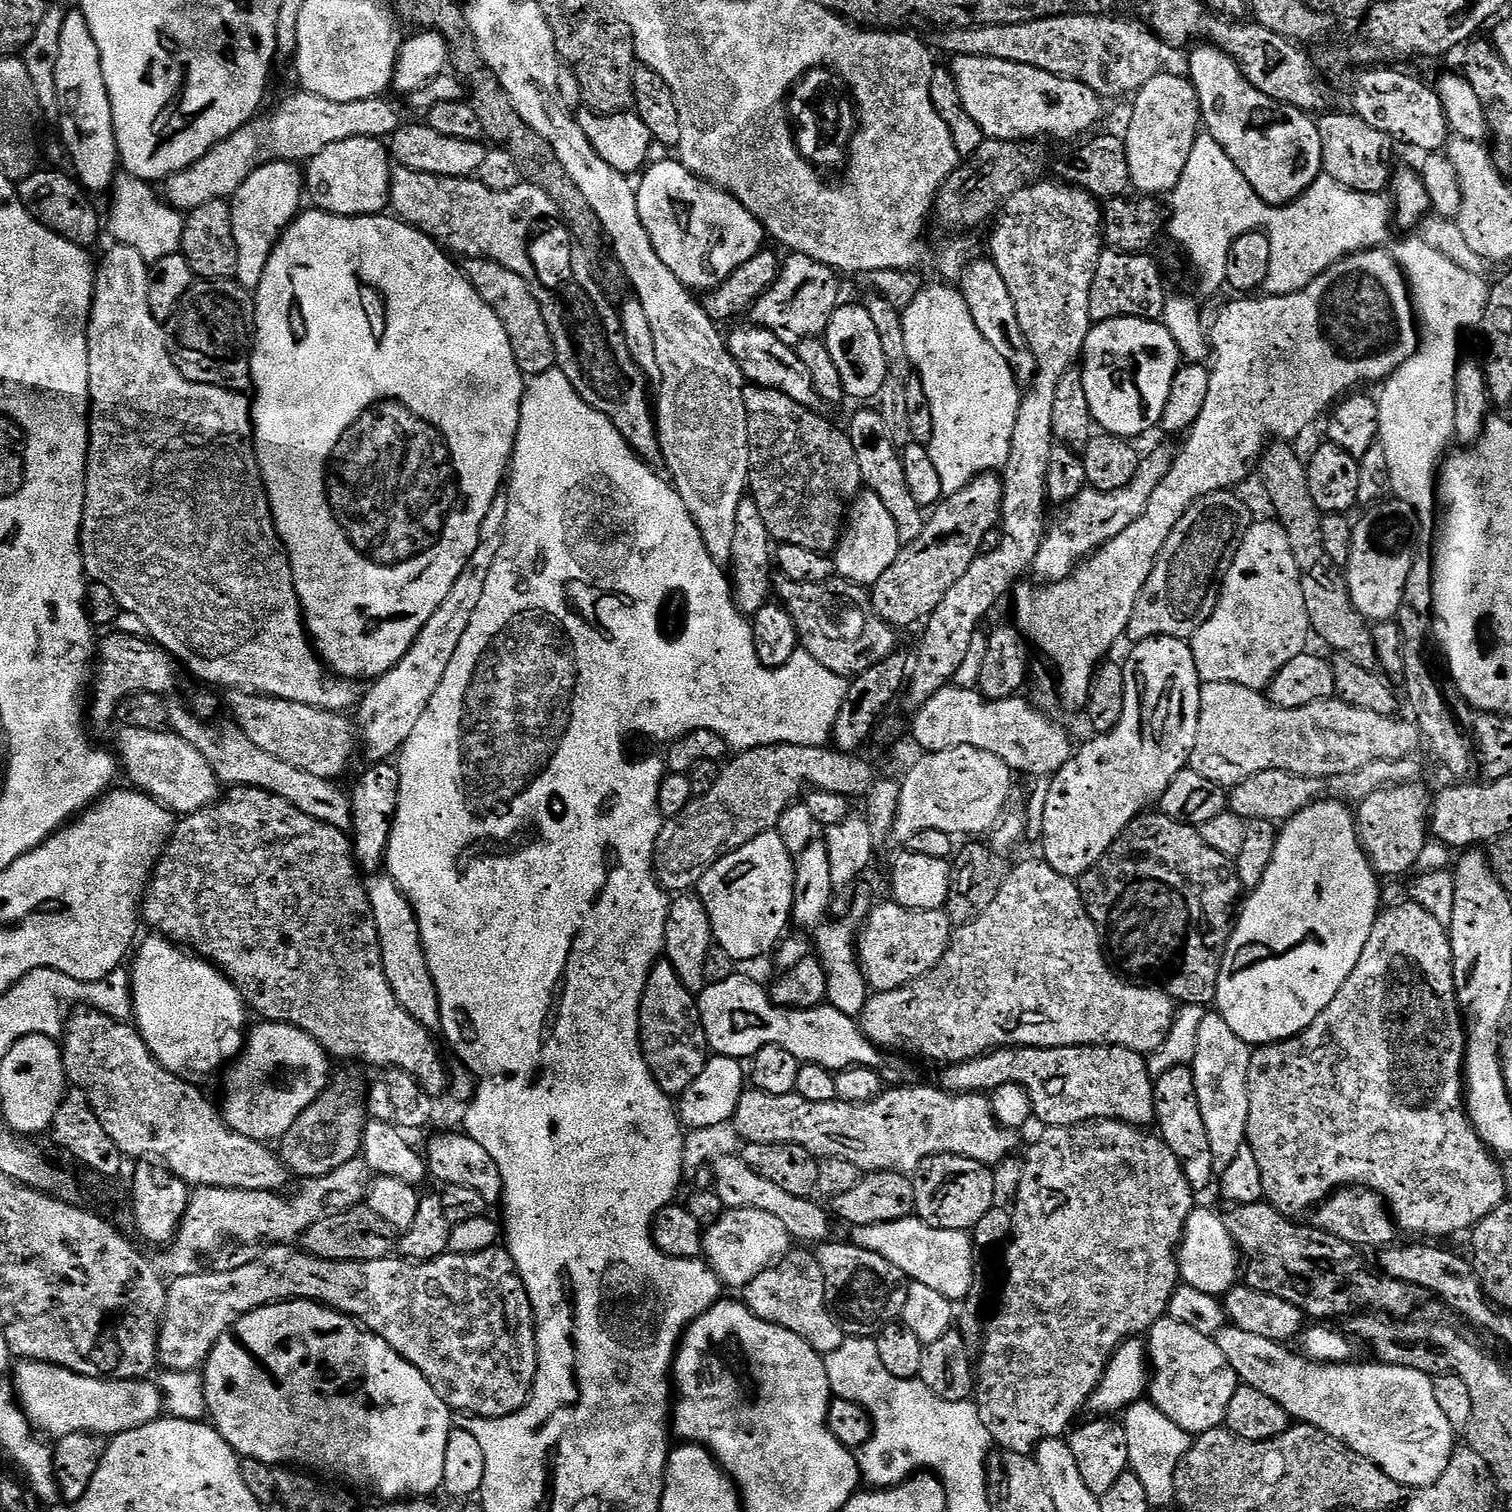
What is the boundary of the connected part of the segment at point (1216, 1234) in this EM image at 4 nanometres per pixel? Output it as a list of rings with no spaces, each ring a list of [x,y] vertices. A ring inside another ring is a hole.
[[[1200,1206],[1193,1207],[1184,1227],[1184,1239],[1180,1241],[1178,1263],[1181,1281],[1207,1296],[1223,1298],[1237,1286],[1242,1276],[1242,1257],[1221,1213]]]

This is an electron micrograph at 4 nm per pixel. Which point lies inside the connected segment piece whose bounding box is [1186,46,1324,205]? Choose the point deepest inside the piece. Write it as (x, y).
(1277, 147)

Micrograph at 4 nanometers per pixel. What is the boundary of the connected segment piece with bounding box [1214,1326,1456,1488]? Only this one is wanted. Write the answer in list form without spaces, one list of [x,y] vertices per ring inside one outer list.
[[[1225,1326],[1214,1337],[1219,1350],[1245,1386],[1266,1394],[1271,1403],[1292,1416],[1293,1421],[1310,1425],[1338,1438],[1356,1454],[1374,1462],[1400,1485],[1427,1488],[1445,1473],[1456,1449],[1456,1435],[1434,1395],[1434,1378],[1414,1367],[1394,1366],[1383,1362],[1372,1364],[1321,1364],[1290,1352],[1287,1345],[1272,1339]]]

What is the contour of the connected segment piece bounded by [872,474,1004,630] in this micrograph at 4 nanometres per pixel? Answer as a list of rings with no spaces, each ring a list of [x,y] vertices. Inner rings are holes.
[[[999,475],[975,476],[962,490],[947,493],[924,521],[924,529],[914,542],[901,547],[898,558],[872,590],[875,615],[897,630],[921,623],[946,598],[950,586],[970,570],[985,547],[984,539],[997,531],[1004,481]]]

